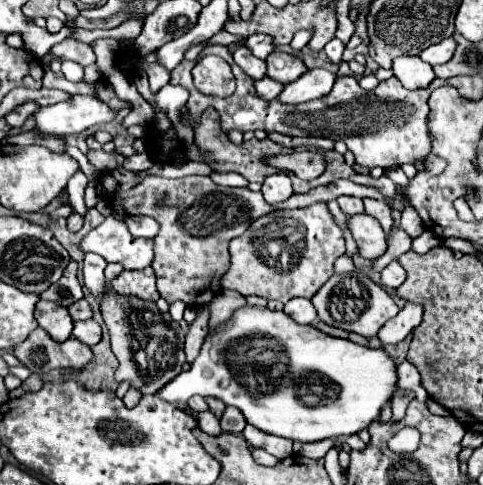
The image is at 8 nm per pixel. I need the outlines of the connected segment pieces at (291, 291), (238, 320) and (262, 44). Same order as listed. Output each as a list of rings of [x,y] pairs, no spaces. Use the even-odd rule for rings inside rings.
[[[316,203],[304,209],[278,209],[272,211],[260,219],[256,219],[244,235],[234,237],[230,241],[230,255],[232,255],[232,265],[222,277],[222,289],[236,289],[244,297],[248,295],[258,295],[264,299],[278,299],[282,303],[288,303],[294,297],[306,297],[312,299],[318,289],[334,275],[334,261],[344,253],[344,237],[340,227],[332,221],[330,211],[326,203]],[[278,239],[282,243],[282,253],[270,261],[270,241]]]
[[[244,305],[206,335],[190,371],[182,371],[170,385],[160,389],[158,395],[170,403],[186,403],[192,395],[216,397],[226,405],[238,407],[246,421],[264,433],[292,441],[320,441],[354,435],[368,427],[394,391],[396,365],[384,349],[360,347],[352,341],[330,337],[312,325],[296,323],[284,311]]]
[[[250,35],[250,37],[244,41],[244,45],[250,47],[250,51],[252,51],[258,59],[266,59],[266,57],[276,49],[270,35]]]

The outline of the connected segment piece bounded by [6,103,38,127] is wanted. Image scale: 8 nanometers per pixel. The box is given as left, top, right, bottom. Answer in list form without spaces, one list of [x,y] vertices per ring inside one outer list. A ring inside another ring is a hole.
[[[26,103],[22,109],[16,109],[14,113],[8,113],[8,115],[6,115],[6,123],[8,123],[10,127],[22,127],[24,121],[26,121],[30,115],[34,115],[34,111],[38,111],[38,107],[36,107],[34,103]]]

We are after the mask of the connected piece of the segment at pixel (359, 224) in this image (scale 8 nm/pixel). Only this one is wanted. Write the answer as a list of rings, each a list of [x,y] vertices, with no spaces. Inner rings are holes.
[[[366,213],[354,215],[348,219],[350,231],[356,239],[358,245],[358,253],[364,259],[378,259],[386,253],[386,233],[382,231],[382,227],[378,225],[378,221]]]

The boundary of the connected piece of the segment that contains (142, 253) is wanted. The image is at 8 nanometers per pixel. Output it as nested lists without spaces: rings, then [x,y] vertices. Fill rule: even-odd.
[[[108,215],[102,225],[92,229],[80,243],[82,251],[98,253],[108,263],[120,263],[124,269],[146,269],[152,259],[152,241],[134,239],[126,229],[126,223]]]

